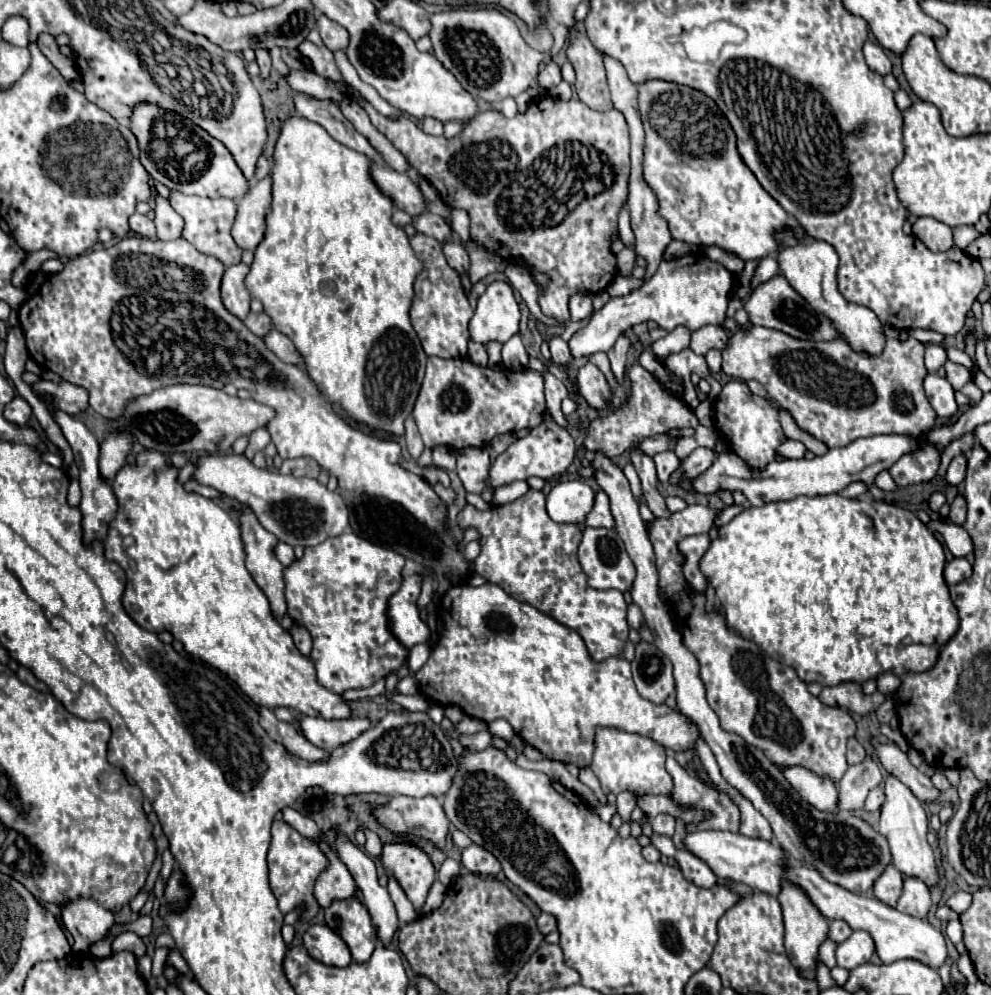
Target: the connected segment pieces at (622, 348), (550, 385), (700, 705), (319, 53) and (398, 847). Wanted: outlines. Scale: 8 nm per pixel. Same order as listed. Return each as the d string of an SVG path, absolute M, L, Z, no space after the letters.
M621 333L621 337L617 339L615 347L609 351L609 359L611 359L611 369L615 373L615 377L619 381L623 381L625 377L625 361L627 361L627 351L629 351L631 343L629 343L629 337L627 333Z
M543 371L545 377L545 397L547 397L547 411L553 417L553 421L561 427L567 427L567 417L561 411L561 401L569 397L569 391L563 381L553 377L549 371Z
M597 453L593 467L597 469L595 473L597 485L607 493L611 501L615 531L621 537L637 569L637 577L631 589L633 603L645 615L645 623L655 637L653 645L657 645L657 649L661 649L673 663L677 681L677 707L685 717L689 717L699 727L699 733L711 747L725 781L735 789L739 789L753 803L753 807L769 821L775 841L789 853L789 857L797 865L805 865L821 873L821 877L825 877L829 883L841 885L851 893L865 893L867 889L873 887L875 879L891 863L891 853L885 837L859 817L853 817L849 813L823 813L811 807L807 801L801 799L801 795L789 785L779 767L775 767L761 749L749 745L743 737L721 729L719 717L713 713L713 709L705 699L705 685L699 677L699 663L695 655L689 649L685 649L681 641L681 631L677 629L673 617L673 609L659 593L659 575L655 567L653 545L649 541L647 527L639 515L639 503L629 489L629 481L625 479L623 471L617 469L611 463L611 459L607 459L603 453Z
M303 41L299 45L299 51L311 61L311 67L317 75L321 75L325 79L331 79L331 81L343 81L337 65L335 65L333 53L329 49L325 49L325 45L317 47L311 41Z
M387 843L383 845L383 865L397 879L415 907L417 919L421 919L421 905L425 905L429 887L435 881L435 869L429 857L417 845Z

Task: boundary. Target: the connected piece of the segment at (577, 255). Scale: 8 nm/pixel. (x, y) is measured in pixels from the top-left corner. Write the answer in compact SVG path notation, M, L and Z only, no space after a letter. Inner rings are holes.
M543 97L513 119L503 117L495 109L483 111L453 139L425 135L407 117L389 121L369 103L365 103L365 111L377 131L381 131L407 157L407 161L439 191L449 207L465 209L469 213L473 241L485 245L503 259L523 257L529 265L549 275L547 289L539 291L539 305L545 315L569 321L567 303L573 293L599 293L613 281L617 259L611 253L611 233L617 231L617 213L627 201L629 185L629 131L619 109L601 113L589 109L579 99L565 103L561 99ZM559 149L567 151L563 161L559 161ZM533 163L535 179L521 179Z

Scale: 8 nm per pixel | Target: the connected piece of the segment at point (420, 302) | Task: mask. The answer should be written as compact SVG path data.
M415 233L409 239L417 259L423 263L423 271L417 275L415 281L415 299L411 307L411 323L417 331L421 345L427 355L437 357L465 357L467 355L467 343L469 343L469 319L473 315L473 307L469 305L467 293L461 285L459 273L449 267L445 261L445 255L441 253L441 243L433 237L427 237L423 233Z

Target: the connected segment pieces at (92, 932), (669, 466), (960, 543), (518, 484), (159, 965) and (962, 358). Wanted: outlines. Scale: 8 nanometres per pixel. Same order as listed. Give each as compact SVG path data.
M79 897L79 899L73 899L73 901L67 901L61 905L61 921L65 925L65 929L73 935L75 943L73 943L73 951L79 953L79 951L87 951L87 947L101 939L105 933L109 933L109 927L115 923L113 919L113 913L103 909L97 901L89 899L89 897Z
M673 451L657 453L653 457L653 461L655 461L655 467L657 467L657 479L661 483L667 483L669 477L671 477L671 473L677 471L677 467L679 467L679 457Z
M931 521L929 529L939 531L943 535L945 545L949 547L953 557L965 557L965 555L973 553L973 541L963 527L951 525L951 523L941 523L941 521Z
M513 481L509 485L501 485L501 489L495 491L495 505L503 505L503 503L509 503L509 501L515 501L519 499L521 495L525 495L529 489L529 485L525 481Z
M159 947L155 949L155 955L153 955L153 975L161 975L163 973L163 965L165 965L165 957L169 953L169 947Z
M949 345L945 351L947 351L947 359L949 359L949 361L953 361L953 363L961 363L961 365L965 365L967 369L971 369L973 361L971 361L971 357L969 357L965 351L961 351L961 349L953 347L953 345Z

